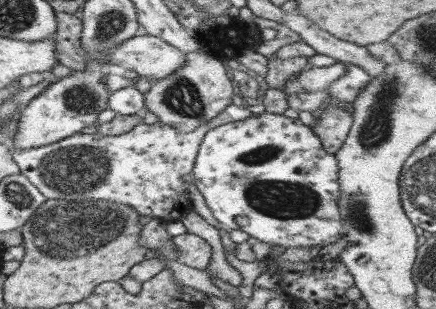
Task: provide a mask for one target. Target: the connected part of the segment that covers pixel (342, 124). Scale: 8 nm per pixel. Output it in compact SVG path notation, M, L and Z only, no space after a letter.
M335 101L321 105L320 109L322 113L316 117L311 128L327 153L337 153L348 139L353 121L352 112L344 104Z

